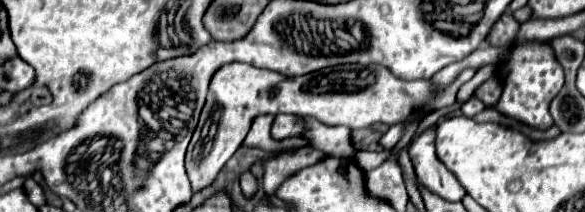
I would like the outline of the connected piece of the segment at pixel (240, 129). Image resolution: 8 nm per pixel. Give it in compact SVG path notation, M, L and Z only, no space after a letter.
M227 63L211 77L197 129L187 147L185 167L191 187L199 191L217 177L217 171L233 157L253 119L259 115L301 113L327 125L347 125L351 129L363 129L375 123L393 125L413 109L433 109L433 103L455 103L459 87L473 75L475 69L465 69L449 87L435 91L425 79L401 81L379 65L337 65L301 77L285 77L247 63Z

